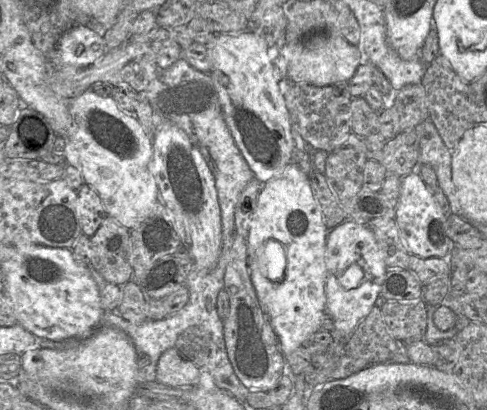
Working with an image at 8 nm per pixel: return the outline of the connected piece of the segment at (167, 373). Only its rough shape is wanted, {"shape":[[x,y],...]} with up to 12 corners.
{"shape":[[176,348],[158,360],[156,381],[191,388],[200,371]]}

